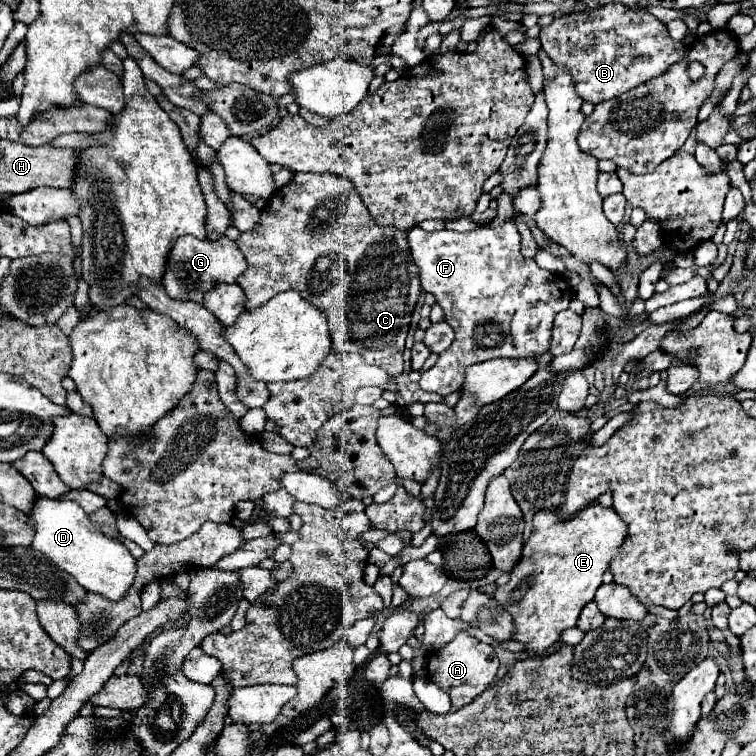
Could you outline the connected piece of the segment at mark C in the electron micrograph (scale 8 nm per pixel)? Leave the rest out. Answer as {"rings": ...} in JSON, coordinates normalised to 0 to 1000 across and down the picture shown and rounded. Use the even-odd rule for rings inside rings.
{"rings":[[[413,228],[389,230],[389,235],[354,265],[344,283],[341,299],[331,307],[320,307],[312,323],[328,347],[328,354],[312,370],[325,389],[328,413],[344,407],[370,386],[394,384],[402,397],[421,405],[421,410],[431,415],[442,466],[474,468],[487,481],[508,487],[519,503],[532,495],[534,450],[548,402],[556,392],[553,354],[542,347],[537,307],[519,299],[497,299],[460,235]]]}

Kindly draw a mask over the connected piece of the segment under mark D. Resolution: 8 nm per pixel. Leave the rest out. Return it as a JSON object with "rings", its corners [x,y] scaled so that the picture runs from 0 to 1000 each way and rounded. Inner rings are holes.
{"rings":[[[48,653],[34,683],[37,696],[45,701],[45,728],[56,730],[79,754],[95,759],[116,783],[130,783],[146,794],[156,794],[161,786],[167,786],[167,780],[177,770],[180,738],[161,717],[138,709],[101,664],[66,661],[56,653]]]}

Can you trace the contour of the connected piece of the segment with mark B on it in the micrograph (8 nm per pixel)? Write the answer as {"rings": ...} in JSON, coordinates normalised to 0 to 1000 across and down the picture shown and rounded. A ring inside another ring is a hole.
{"rings":[[[817,5],[796,8],[796,13],[775,24],[733,26],[717,37],[714,56],[733,82],[754,93],[765,127],[783,138],[815,130],[847,108],[857,108],[876,98],[876,93],[884,93],[907,69],[907,61],[889,53],[881,34],[857,13],[839,16]]]}

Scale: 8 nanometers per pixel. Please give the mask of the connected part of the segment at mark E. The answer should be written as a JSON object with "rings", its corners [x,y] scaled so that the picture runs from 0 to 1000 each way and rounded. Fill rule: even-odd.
{"rings":[[[791,664],[775,669],[757,685],[741,685],[735,675],[717,675],[706,680],[704,685],[704,706],[693,717],[690,738],[675,757],[675,767],[667,775],[659,775],[653,783],[653,794],[664,799],[667,807],[672,807],[680,817],[683,836],[677,839],[680,849],[690,849],[696,854],[696,862],[717,865],[730,852],[741,849],[741,841],[746,833],[759,831],[762,820],[770,810],[770,804],[786,794],[786,783],[796,772],[796,759],[807,746],[807,738],[815,733],[815,725],[828,712],[828,693],[823,685],[807,675],[796,672]]]}

